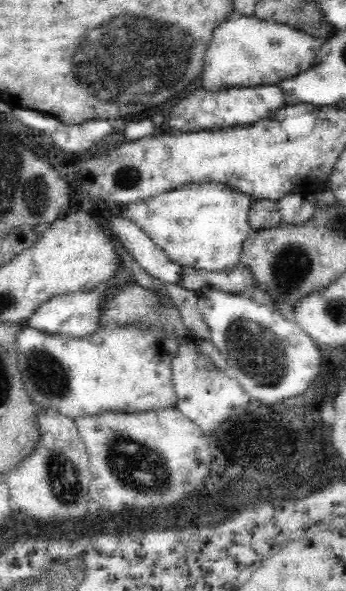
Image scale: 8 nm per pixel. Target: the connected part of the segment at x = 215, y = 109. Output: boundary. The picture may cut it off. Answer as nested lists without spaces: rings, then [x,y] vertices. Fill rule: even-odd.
[[[267,84],[256,87],[227,87],[218,91],[195,90],[173,106],[167,124],[175,132],[188,133],[199,131],[218,131],[237,125],[250,125],[272,112],[287,105],[286,96],[278,85]]]

